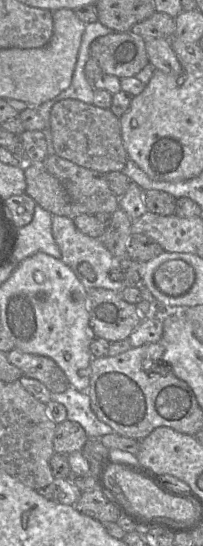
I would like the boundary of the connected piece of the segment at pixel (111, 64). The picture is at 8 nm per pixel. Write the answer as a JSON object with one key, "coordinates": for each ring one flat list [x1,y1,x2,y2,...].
{"coordinates":[[115,32,93,40,89,53,103,74,131,78,149,63,144,42,130,32]]}

